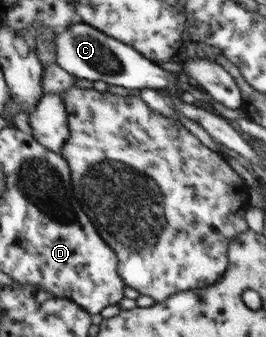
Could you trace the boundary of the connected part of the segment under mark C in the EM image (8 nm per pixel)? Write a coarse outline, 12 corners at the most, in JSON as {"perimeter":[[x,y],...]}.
{"perimeter":[[84,22],[55,39],[77,79],[167,91],[178,74]]}

